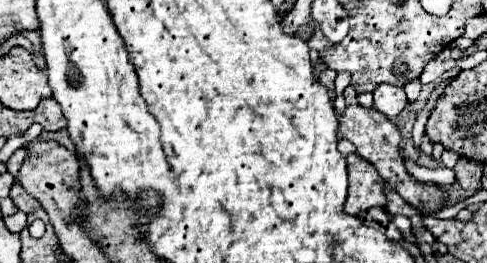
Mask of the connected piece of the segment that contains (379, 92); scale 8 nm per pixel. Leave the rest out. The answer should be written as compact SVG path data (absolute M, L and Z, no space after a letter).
M379 84L373 92L373 98L375 98L373 108L389 118L395 118L407 104L407 96L403 88L391 84Z

